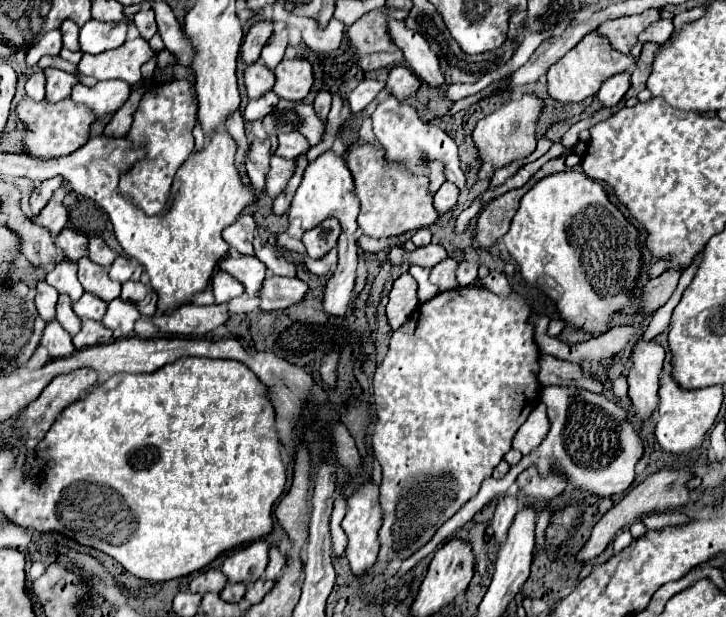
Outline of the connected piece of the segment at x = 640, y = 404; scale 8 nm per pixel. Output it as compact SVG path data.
M635 339L631 355L631 371L627 375L629 397L633 401L637 419L647 419L657 407L659 375L665 361L665 349L655 341Z

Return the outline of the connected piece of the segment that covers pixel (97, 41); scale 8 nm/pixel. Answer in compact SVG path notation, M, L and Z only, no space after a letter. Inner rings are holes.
M143 3L139 5L129 5L123 9L125 17L119 23L99 23L95 19L87 21L87 25L81 27L79 33L79 43L81 43L81 51L87 53L103 53L109 49L117 49L127 41L127 27L129 27L129 19L143 9Z

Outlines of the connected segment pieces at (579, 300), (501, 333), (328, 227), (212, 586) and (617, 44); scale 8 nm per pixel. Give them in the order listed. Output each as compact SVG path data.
M569 169L543 177L523 195L521 207L517 209L503 241L509 255L519 265L525 283L535 285L549 295L567 323L585 329L587 333L601 333L607 329L613 313L621 311L633 299L641 261L637 237L637 229L607 199L605 189L597 181Z
M469 285L469 287L457 287L451 291L441 291L433 299L421 303L411 319L393 331L391 335L391 345L389 353L385 355L383 363L377 367L375 377L373 377L373 395L375 395L375 429L371 433L371 445L375 451L375 457L383 469L383 479L381 479L381 507L383 507L383 525L379 531L379 543L389 551L389 561L391 559L405 559L411 553L415 553L421 545L425 545L433 533L449 519L453 517L471 497L477 495L481 483L491 477L493 469L497 463L503 459L503 455L511 449L511 441L517 433L517 429L525 423L527 415L537 407L539 403L539 393L541 393L541 383L537 379L539 373L539 347L533 339L535 327L529 323L529 317L535 313L533 305L521 297L517 291L509 291L507 295L497 295L491 293L489 289L481 285Z
M335 217L325 219L323 223L319 223L319 227L313 227L311 231L303 233L303 245L309 253L311 259L321 259L323 255L327 255L339 239L341 233L341 225Z
M205 569L205 571L201 571L201 573L189 583L189 587L191 587L193 593L203 595L203 593L207 593L207 591L219 593L219 591L225 587L225 583L227 583L227 577L223 575L221 569Z
M647 9L639 15L627 15L613 21L605 21L597 27L597 33L609 39L611 47L619 53L629 54L631 47L637 43L637 35L659 19L659 9Z

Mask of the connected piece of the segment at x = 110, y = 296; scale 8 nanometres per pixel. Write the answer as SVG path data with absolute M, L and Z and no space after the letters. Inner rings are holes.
M87 257L79 259L77 263L79 263L77 277L79 277L79 283L83 285L85 291L97 295L99 299L103 299L103 301L107 301L107 303L113 301L115 297L119 297L121 285L109 279L105 267L99 267L99 265L91 263Z

